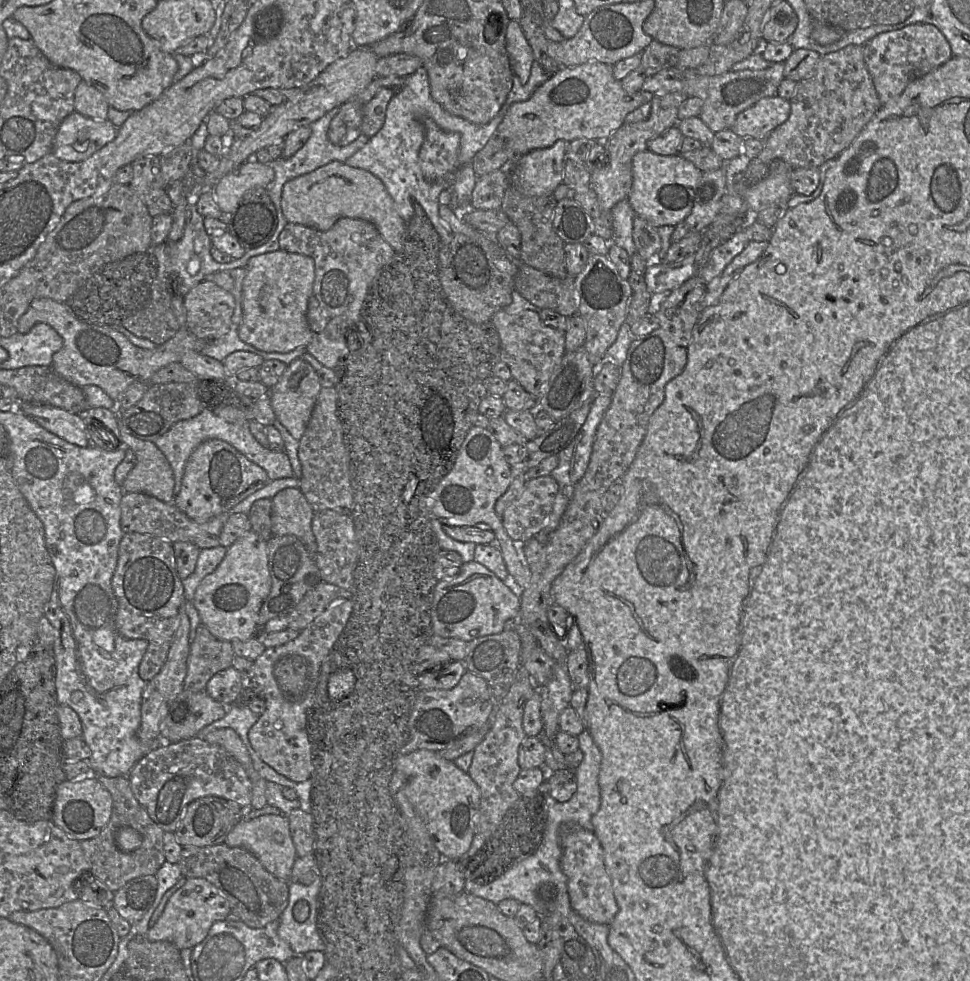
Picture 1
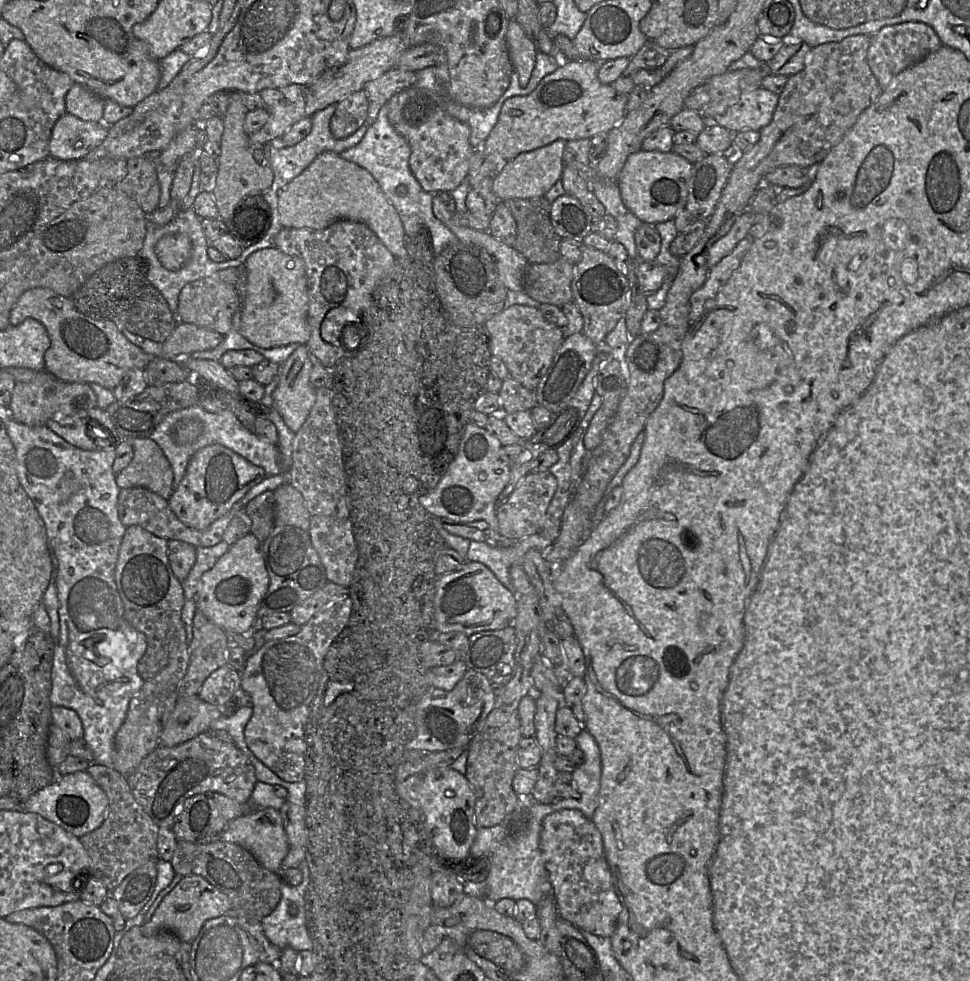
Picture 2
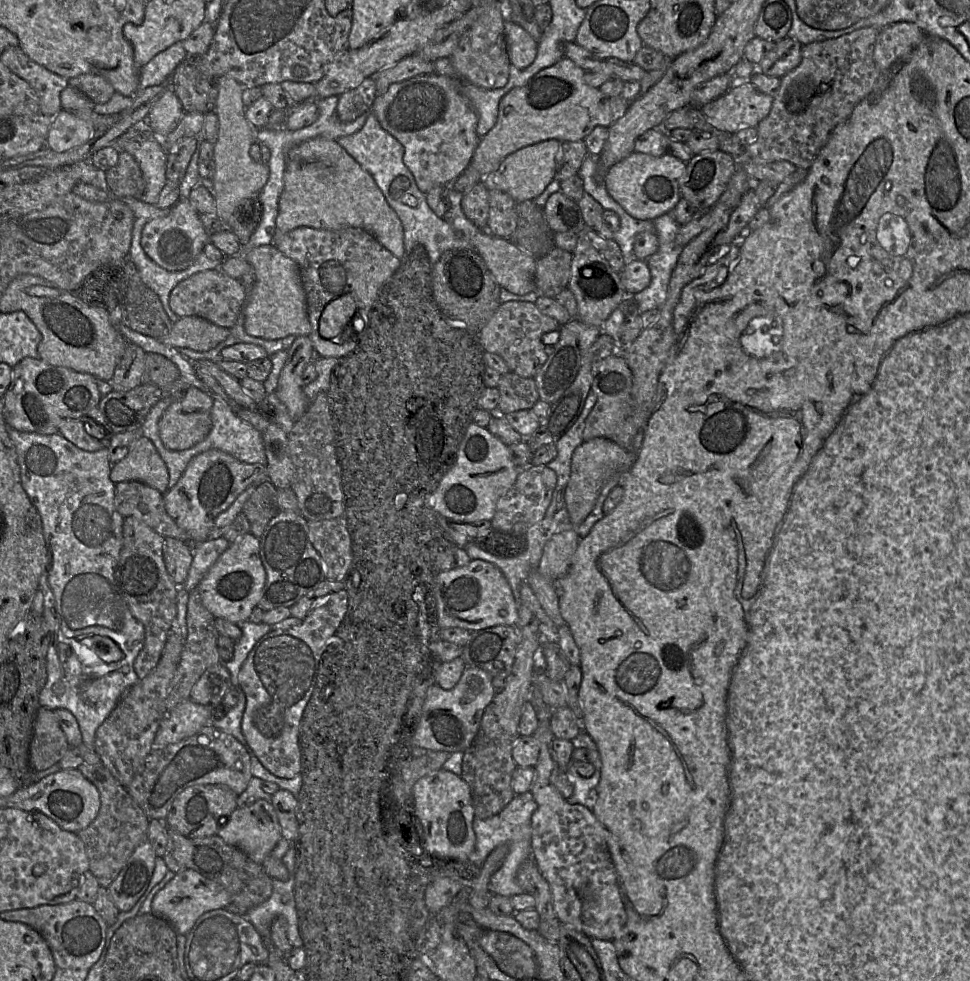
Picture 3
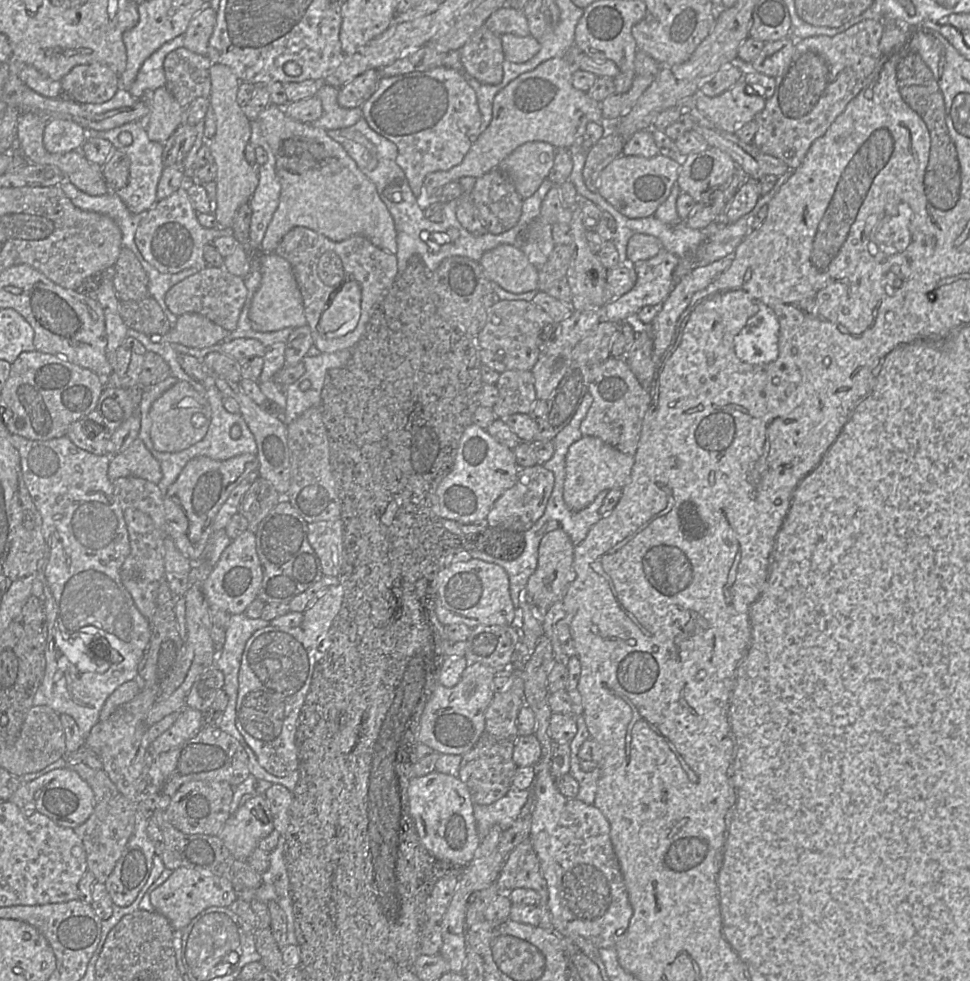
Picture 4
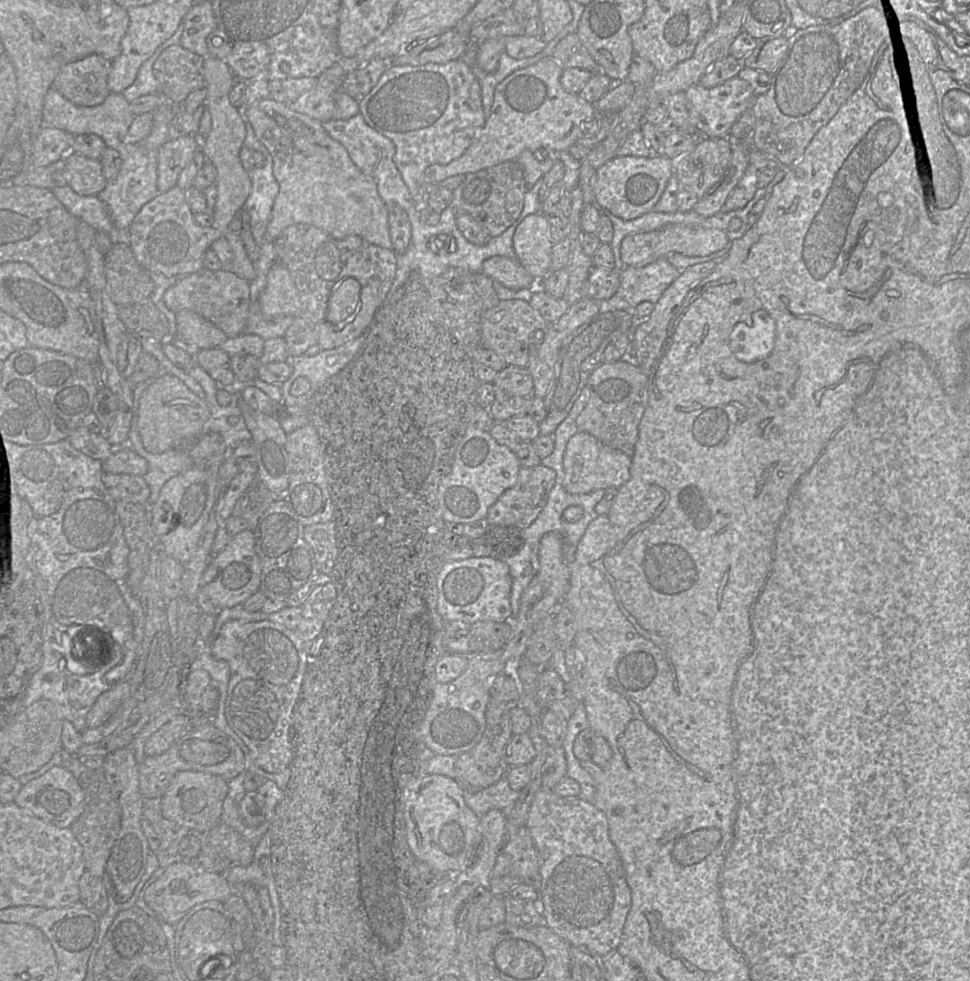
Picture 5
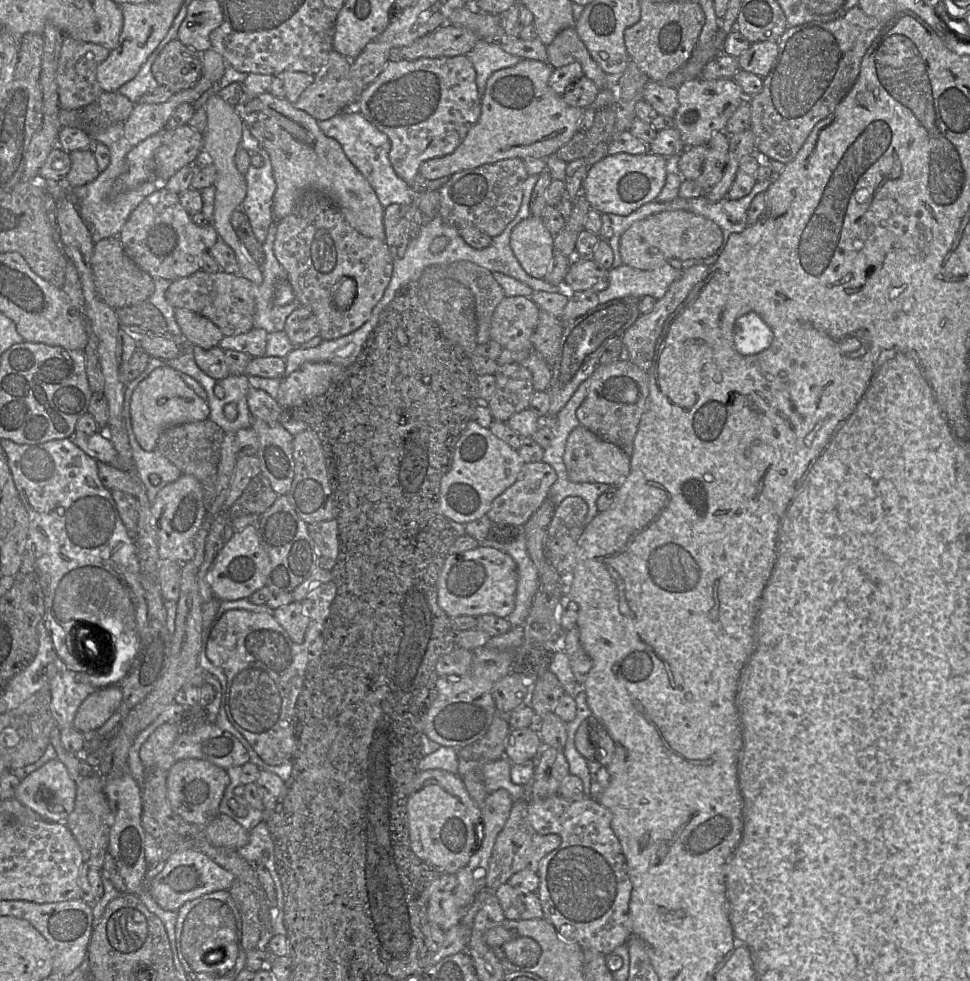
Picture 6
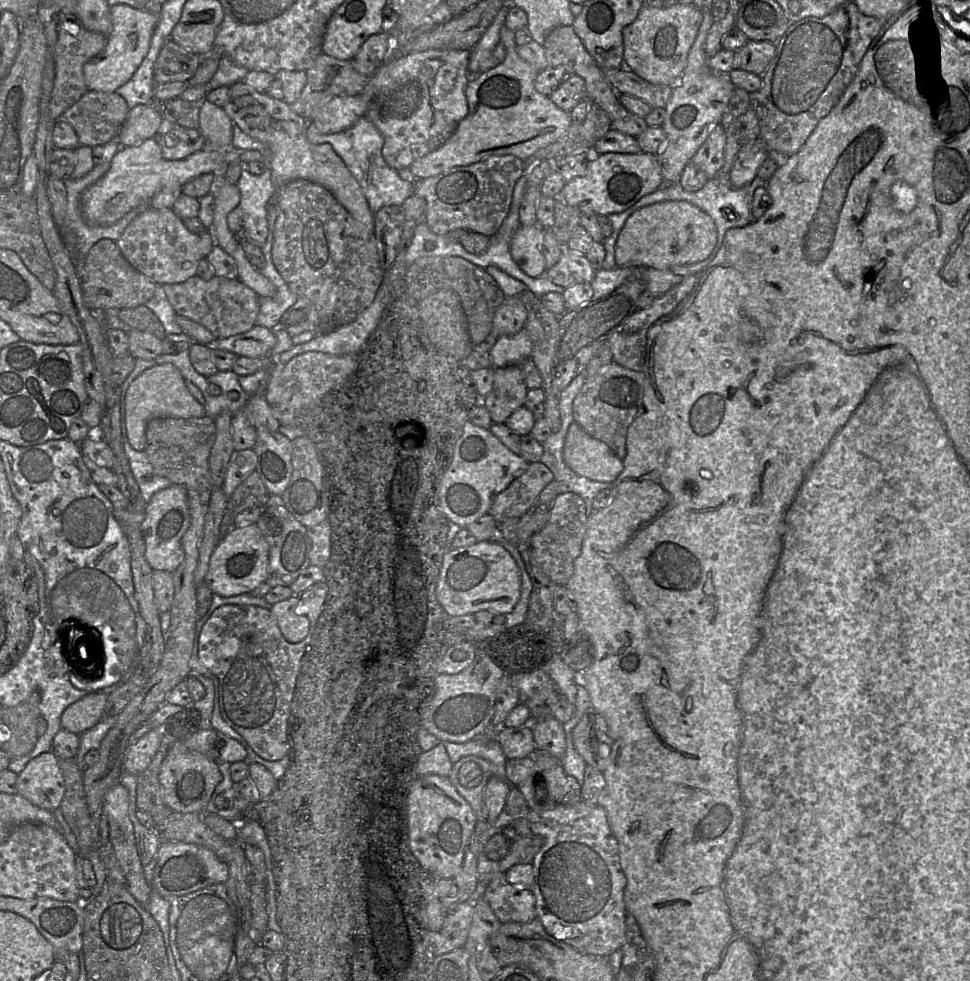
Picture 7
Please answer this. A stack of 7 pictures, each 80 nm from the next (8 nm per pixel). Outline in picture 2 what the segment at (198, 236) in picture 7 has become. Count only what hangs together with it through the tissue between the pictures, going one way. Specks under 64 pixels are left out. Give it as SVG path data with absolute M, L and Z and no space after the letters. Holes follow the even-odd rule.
M185 233L166 234L155 245L161 265L171 271L179 270L192 256L192 243Z

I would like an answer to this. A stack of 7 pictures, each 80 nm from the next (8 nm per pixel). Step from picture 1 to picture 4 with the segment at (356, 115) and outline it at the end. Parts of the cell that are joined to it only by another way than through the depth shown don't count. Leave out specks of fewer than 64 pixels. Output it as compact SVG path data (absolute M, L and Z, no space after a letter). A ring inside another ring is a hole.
M369 69L340 88L338 103L343 108L362 107L375 92L379 82L379 71Z

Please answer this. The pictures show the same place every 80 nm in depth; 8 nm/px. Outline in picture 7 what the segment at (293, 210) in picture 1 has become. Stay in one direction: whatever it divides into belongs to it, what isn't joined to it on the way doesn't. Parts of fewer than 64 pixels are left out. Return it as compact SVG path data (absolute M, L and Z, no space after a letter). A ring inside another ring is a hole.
M237 82L229 88L230 100L223 109L234 126L267 146L272 178L277 187L296 179L318 183L328 189L356 221L374 232L374 213L360 184L330 144L312 144L307 140L308 120L295 113L282 99L258 92L243 82Z

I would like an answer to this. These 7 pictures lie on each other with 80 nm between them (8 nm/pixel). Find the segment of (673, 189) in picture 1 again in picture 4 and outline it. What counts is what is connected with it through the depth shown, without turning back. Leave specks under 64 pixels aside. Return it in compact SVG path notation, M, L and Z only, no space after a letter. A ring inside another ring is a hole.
M661 154L652 158L620 155L601 171L598 193L628 218L652 216L658 206L669 196L677 181L679 168L680 161Z

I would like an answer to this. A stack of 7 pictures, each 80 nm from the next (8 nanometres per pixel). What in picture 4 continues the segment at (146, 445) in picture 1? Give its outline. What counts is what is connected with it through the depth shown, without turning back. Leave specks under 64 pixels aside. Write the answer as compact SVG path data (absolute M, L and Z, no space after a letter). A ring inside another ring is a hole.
M136 439L126 450L110 456L108 478L137 477L158 484L162 478L159 462L142 440Z

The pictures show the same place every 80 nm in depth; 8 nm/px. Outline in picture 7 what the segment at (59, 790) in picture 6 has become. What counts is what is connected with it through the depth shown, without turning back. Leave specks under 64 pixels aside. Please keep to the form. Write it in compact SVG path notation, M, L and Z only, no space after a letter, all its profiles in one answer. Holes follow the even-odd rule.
M52 751L41 753L26 764L17 777L17 794L39 808L54 811L60 807L65 794L65 782L59 758Z

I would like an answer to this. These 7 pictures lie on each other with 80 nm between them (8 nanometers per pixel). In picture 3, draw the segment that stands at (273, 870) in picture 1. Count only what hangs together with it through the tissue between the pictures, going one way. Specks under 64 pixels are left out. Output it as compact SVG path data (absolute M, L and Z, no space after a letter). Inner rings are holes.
M267 800L238 807L223 824L218 836L259 864L271 855L283 838L275 809Z

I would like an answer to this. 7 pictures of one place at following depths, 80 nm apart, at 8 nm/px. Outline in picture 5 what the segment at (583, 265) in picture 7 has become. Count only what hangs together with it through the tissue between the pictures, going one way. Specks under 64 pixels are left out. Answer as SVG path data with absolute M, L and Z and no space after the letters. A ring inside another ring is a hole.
M594 266L582 286L584 297L602 301L612 297L620 286L620 270Z

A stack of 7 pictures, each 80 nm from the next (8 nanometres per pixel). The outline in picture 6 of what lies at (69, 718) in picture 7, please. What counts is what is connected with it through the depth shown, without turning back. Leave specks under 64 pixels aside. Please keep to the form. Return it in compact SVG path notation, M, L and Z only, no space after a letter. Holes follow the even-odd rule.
M109 686L89 695L79 706L73 727L83 734L97 731L118 709L122 697L121 686Z

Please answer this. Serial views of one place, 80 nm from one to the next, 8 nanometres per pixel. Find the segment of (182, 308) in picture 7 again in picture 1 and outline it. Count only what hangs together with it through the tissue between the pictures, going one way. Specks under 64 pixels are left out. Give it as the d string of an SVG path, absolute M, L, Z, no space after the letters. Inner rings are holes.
M204 280L184 297L186 327L202 340L221 338L230 330L235 310L233 294L212 281Z

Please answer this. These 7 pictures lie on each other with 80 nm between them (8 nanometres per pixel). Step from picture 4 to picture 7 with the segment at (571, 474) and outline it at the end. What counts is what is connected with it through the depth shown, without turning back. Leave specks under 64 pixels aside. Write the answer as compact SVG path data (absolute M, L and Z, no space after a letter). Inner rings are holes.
M575 422L568 429L563 457L578 476L608 484L616 481L624 467L623 460L607 444L591 437Z

